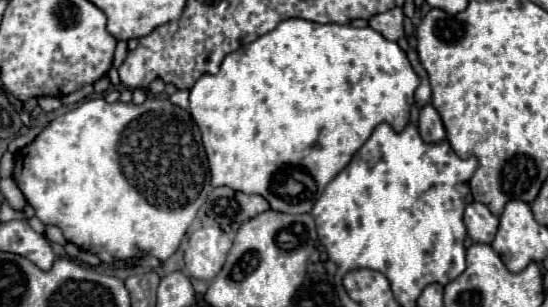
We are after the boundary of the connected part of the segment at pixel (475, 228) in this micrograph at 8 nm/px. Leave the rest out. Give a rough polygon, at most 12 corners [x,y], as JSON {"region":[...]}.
{"region":[[485,204],[465,208],[473,242],[491,244],[499,226]]}

